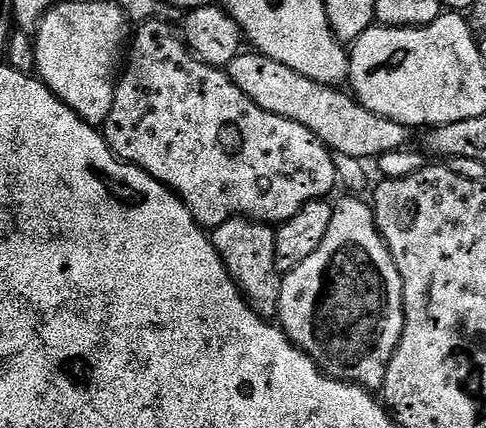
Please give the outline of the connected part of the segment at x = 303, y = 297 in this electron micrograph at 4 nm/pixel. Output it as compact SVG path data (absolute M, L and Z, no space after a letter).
M361 197L336 200L331 213L331 225L323 245L303 261L303 265L284 272L279 293L277 319L279 326L294 345L305 351L325 375L344 383L353 383L376 392L387 377L387 365L403 337L405 302L403 281L399 269L377 228L372 206Z

